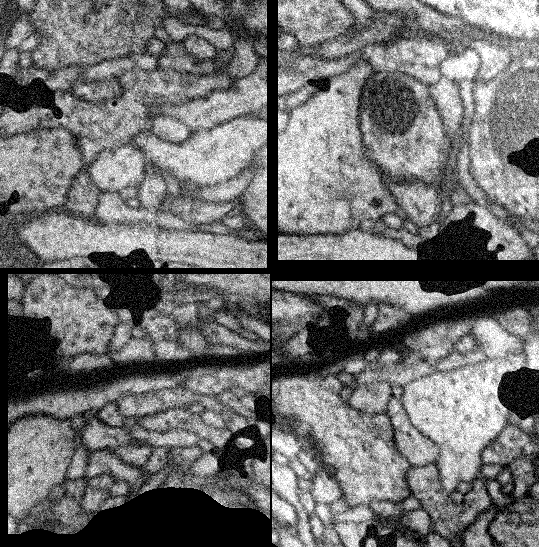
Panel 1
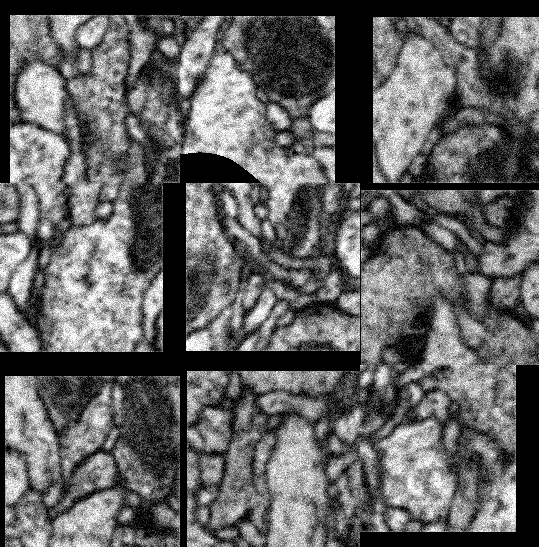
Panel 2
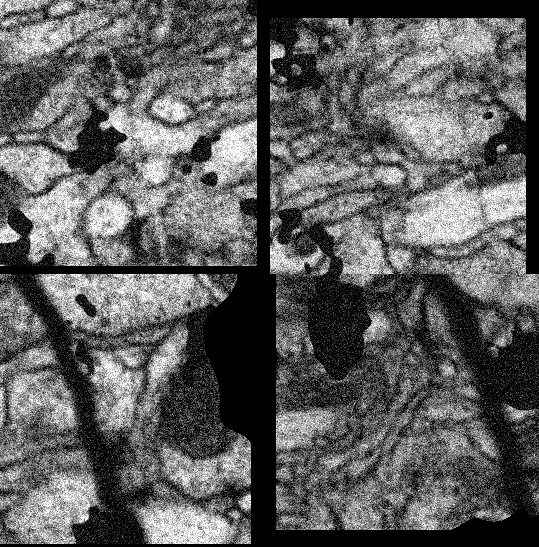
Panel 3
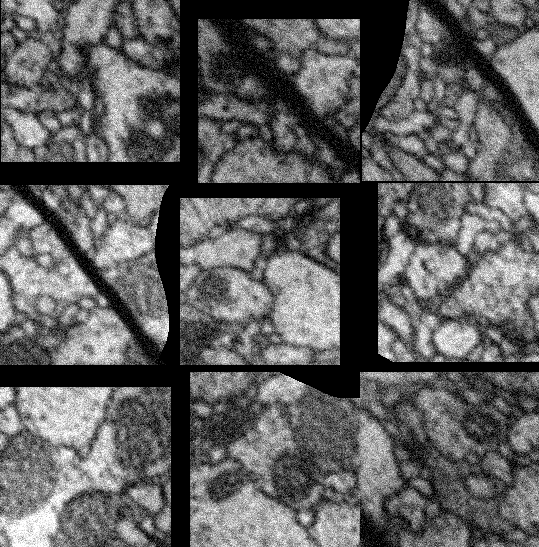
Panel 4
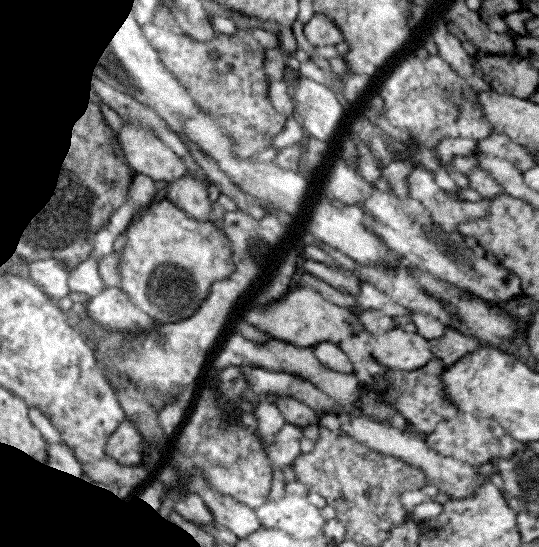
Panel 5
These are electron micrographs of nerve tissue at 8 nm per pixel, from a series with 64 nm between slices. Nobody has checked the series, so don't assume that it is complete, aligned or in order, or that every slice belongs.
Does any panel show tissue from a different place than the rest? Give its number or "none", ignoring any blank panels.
4

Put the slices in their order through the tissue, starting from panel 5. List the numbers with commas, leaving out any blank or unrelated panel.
5, 1, 3, 2

